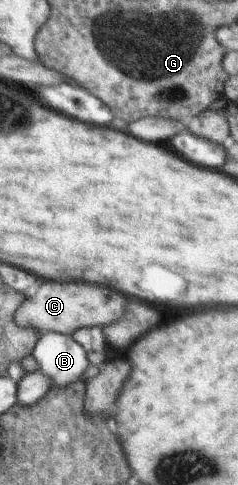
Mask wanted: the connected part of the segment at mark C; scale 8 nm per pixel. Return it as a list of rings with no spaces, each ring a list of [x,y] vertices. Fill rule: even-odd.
[[[71,281],[71,283],[43,283],[32,297],[26,297],[23,304],[16,311],[16,321],[21,326],[35,328],[42,335],[45,332],[55,332],[63,335],[71,335],[80,328],[93,326],[108,326],[119,319],[127,311],[127,299],[107,287],[91,285],[83,281]]]

